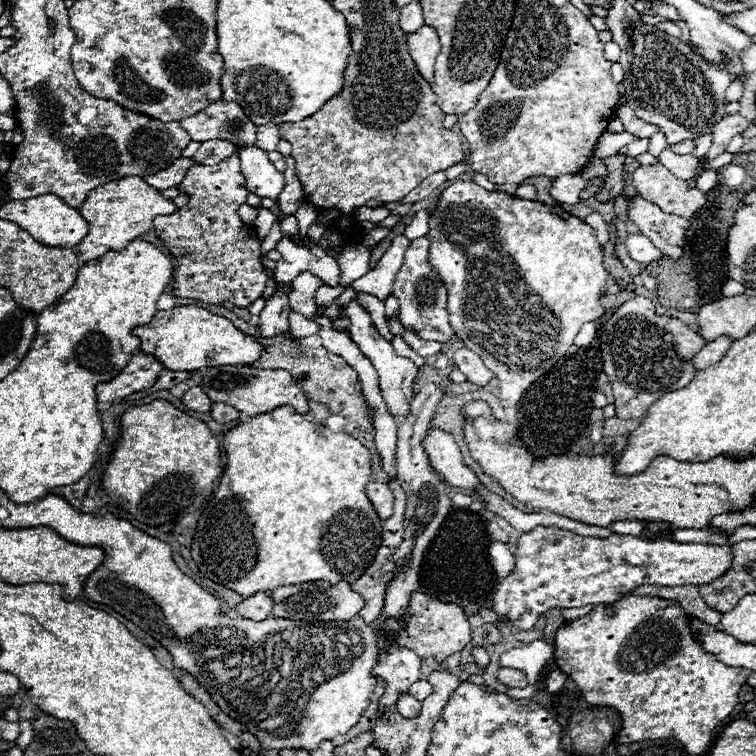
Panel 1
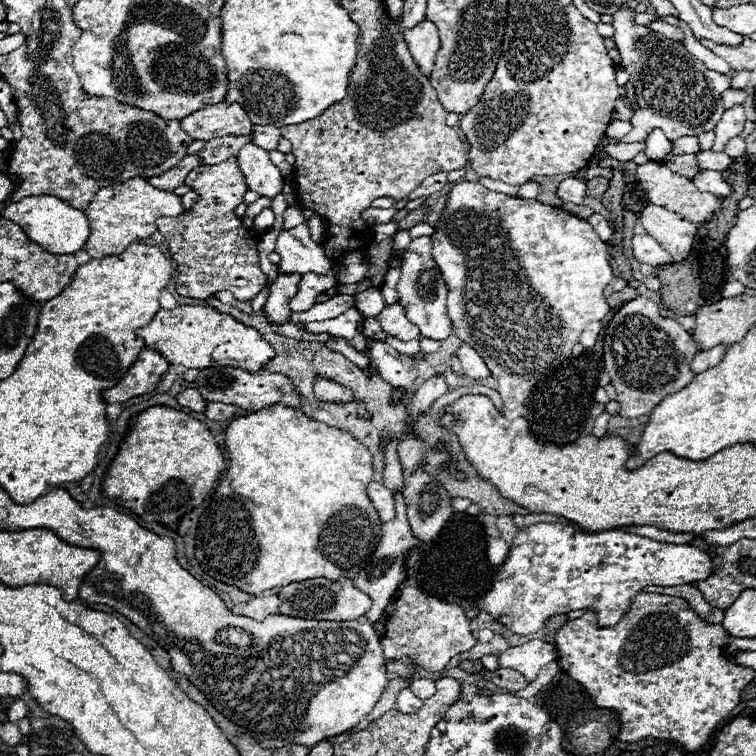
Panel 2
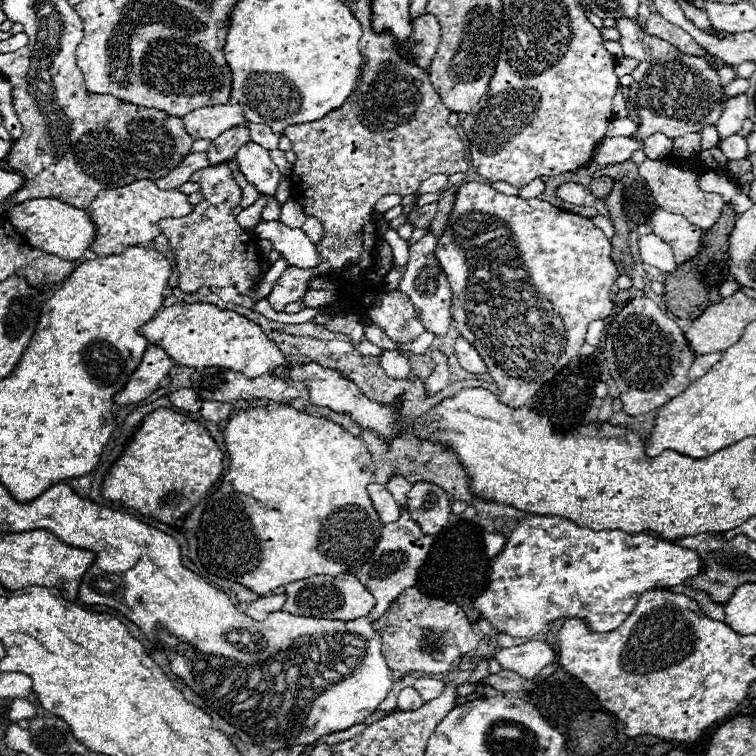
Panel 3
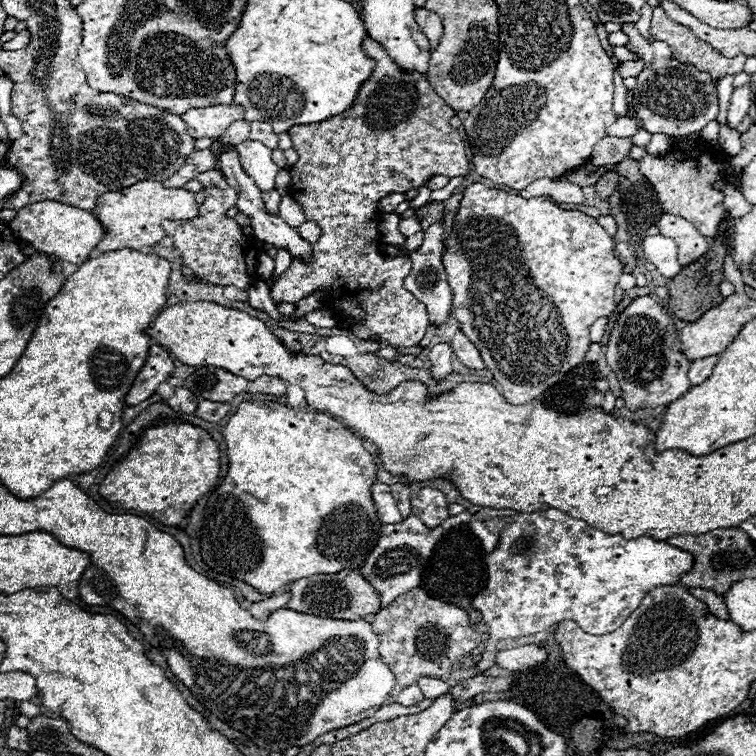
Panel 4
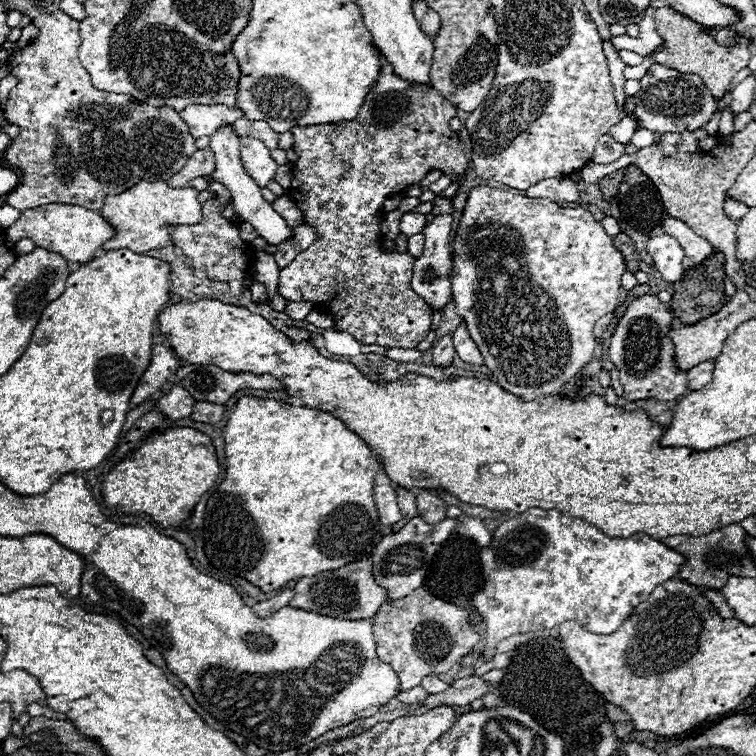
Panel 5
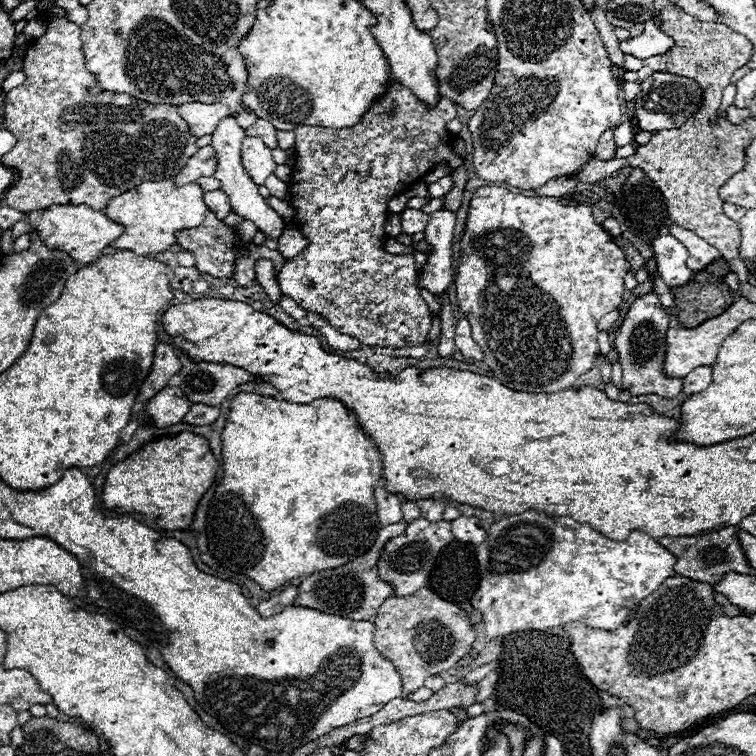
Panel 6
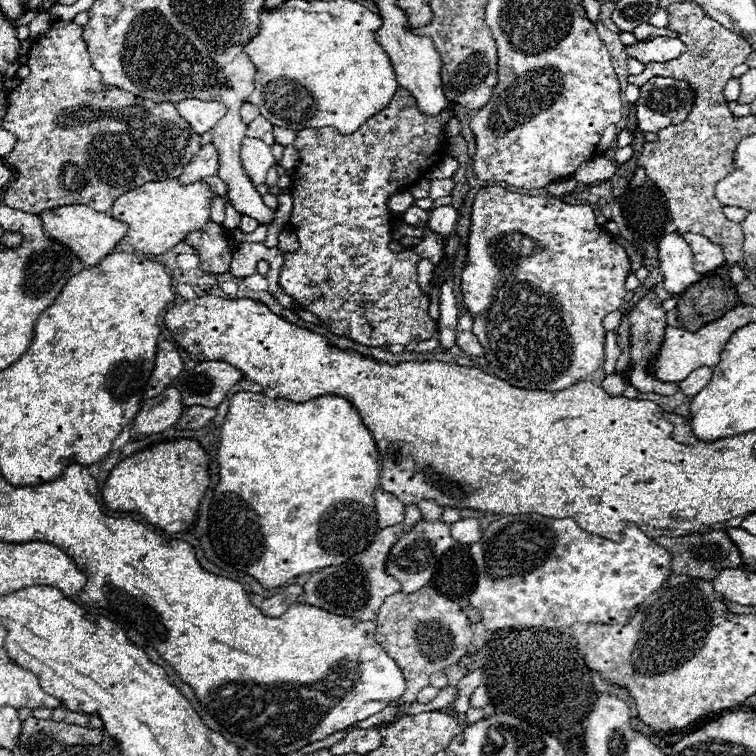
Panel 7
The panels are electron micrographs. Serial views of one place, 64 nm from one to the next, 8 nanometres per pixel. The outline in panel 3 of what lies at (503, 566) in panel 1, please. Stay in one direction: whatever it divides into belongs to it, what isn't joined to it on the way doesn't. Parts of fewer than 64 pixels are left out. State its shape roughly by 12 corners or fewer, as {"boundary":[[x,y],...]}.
{"boundary":[[484,532],[486,556],[498,556],[506,546],[500,534]]}

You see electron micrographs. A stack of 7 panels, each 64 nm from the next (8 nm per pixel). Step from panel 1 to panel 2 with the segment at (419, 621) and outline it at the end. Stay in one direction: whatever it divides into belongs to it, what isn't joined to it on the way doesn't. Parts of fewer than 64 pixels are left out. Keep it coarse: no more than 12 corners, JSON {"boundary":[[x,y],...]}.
{"boundary":[[412,586],[372,626],[386,658],[444,670],[476,644],[458,604]]}

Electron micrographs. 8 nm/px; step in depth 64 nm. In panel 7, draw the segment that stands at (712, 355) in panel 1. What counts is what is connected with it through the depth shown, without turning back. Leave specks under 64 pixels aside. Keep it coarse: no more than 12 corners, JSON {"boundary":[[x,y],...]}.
{"boundary":[[696,368],[680,382],[686,396],[698,394],[712,378],[712,368]]}

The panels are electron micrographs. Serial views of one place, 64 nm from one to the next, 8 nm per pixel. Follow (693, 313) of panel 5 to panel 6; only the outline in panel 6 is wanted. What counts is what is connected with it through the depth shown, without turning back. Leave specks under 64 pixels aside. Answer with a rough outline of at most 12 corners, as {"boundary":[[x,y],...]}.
{"boundary":[[724,258],[674,288],[674,314],[696,328],[734,300]]}

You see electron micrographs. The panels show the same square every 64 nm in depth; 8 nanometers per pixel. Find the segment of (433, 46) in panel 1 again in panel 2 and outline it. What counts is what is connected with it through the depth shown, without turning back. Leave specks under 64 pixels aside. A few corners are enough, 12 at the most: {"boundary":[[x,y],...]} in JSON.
{"boundary":[[424,20],[404,30],[408,50],[430,78],[440,50],[438,28]]}

